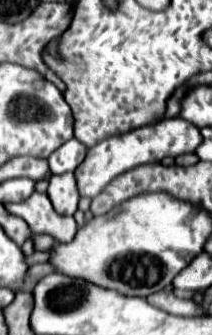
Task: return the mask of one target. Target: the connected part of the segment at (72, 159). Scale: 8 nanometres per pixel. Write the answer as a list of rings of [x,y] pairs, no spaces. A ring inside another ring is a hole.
[[[71,138],[69,142],[65,142],[61,148],[57,148],[49,158],[49,168],[51,168],[51,174],[65,174],[65,172],[73,172],[83,160],[85,160],[85,152],[87,148]]]

